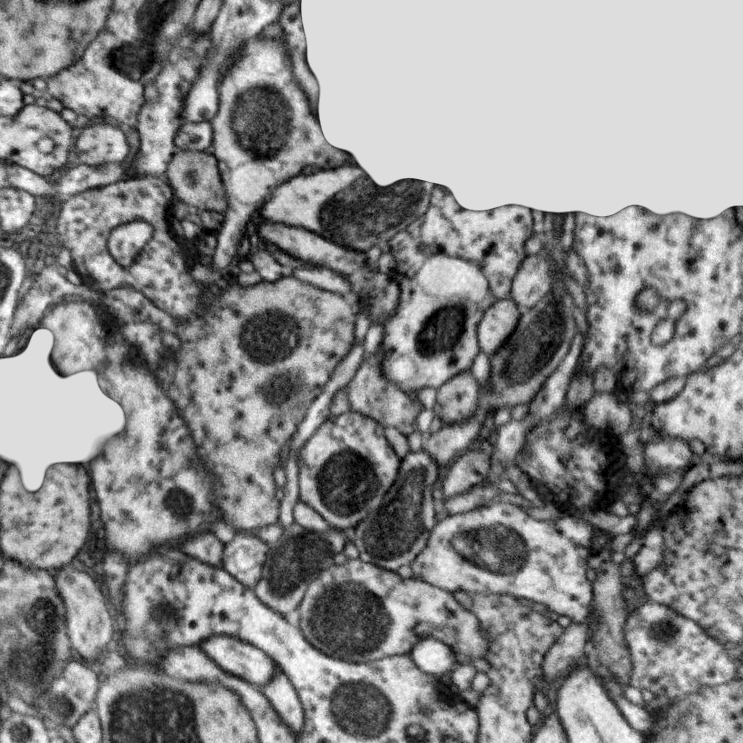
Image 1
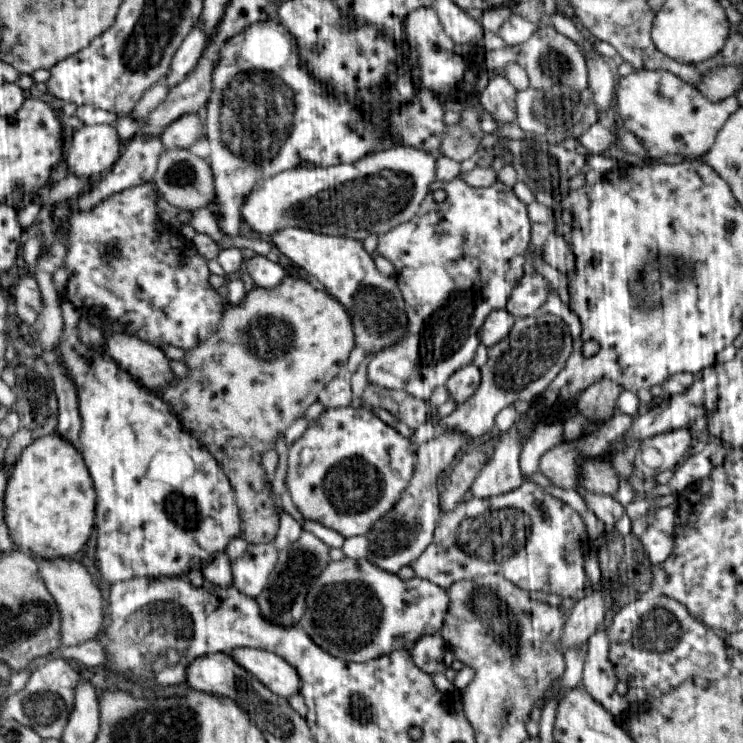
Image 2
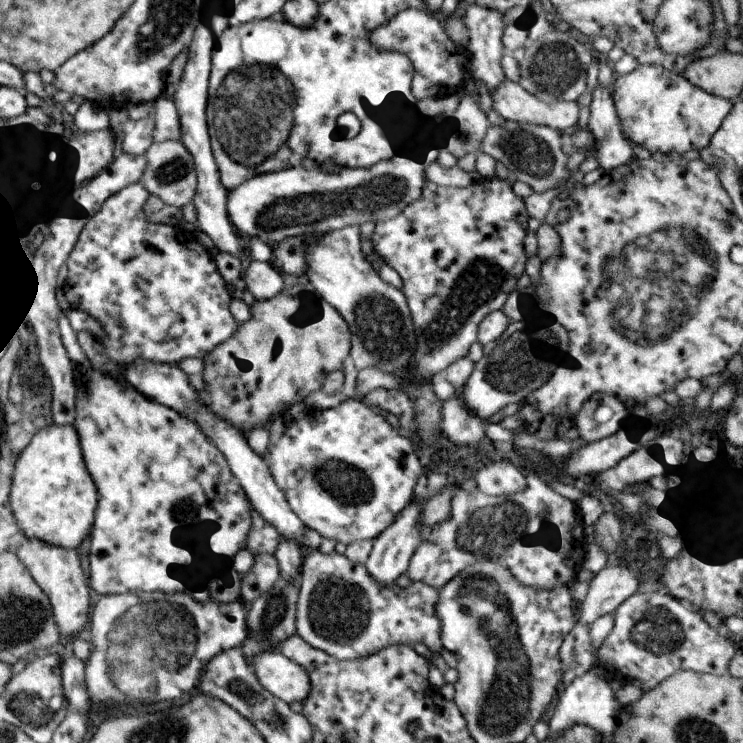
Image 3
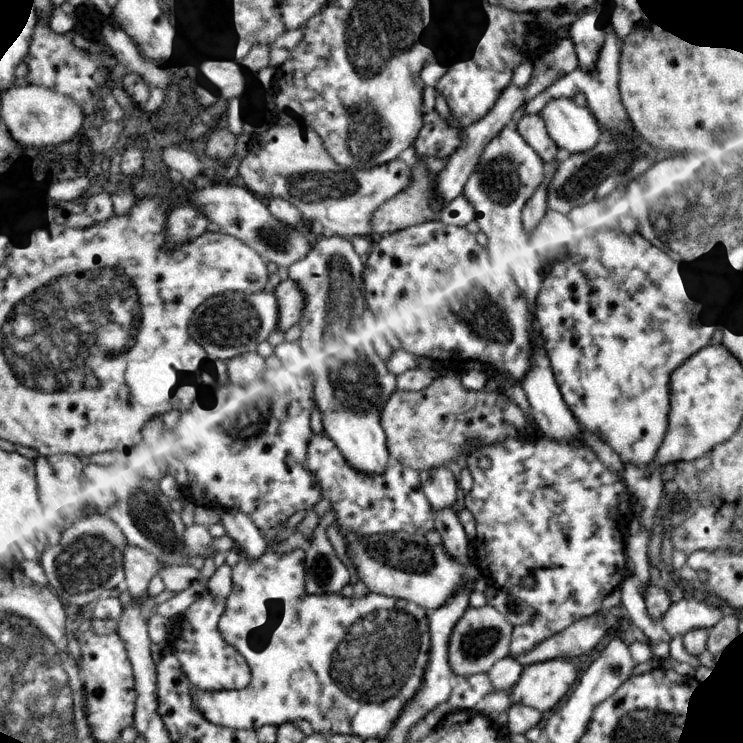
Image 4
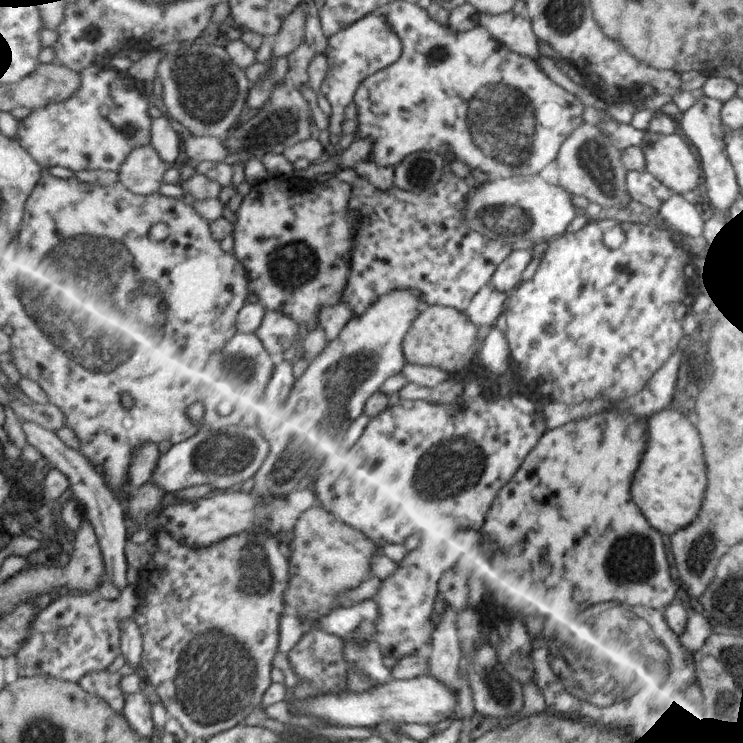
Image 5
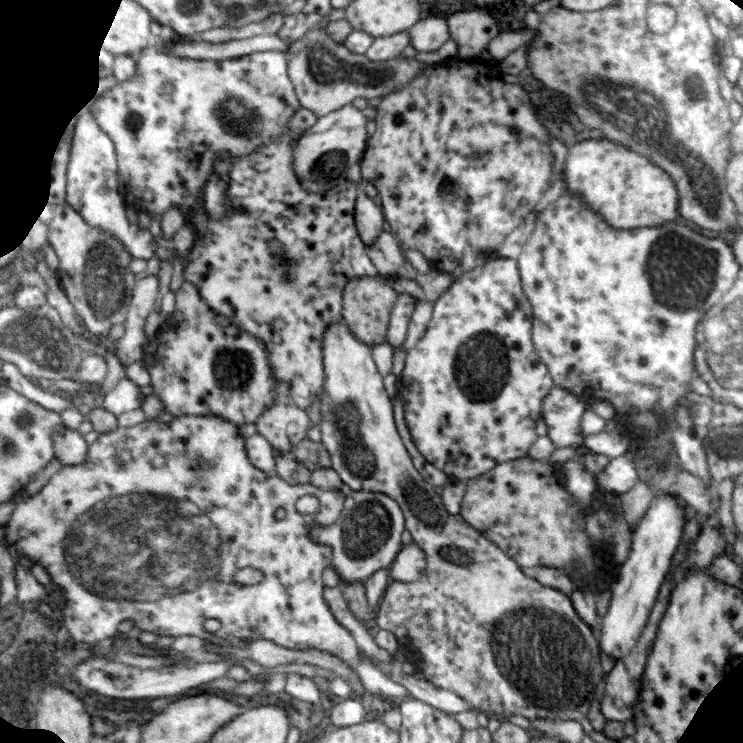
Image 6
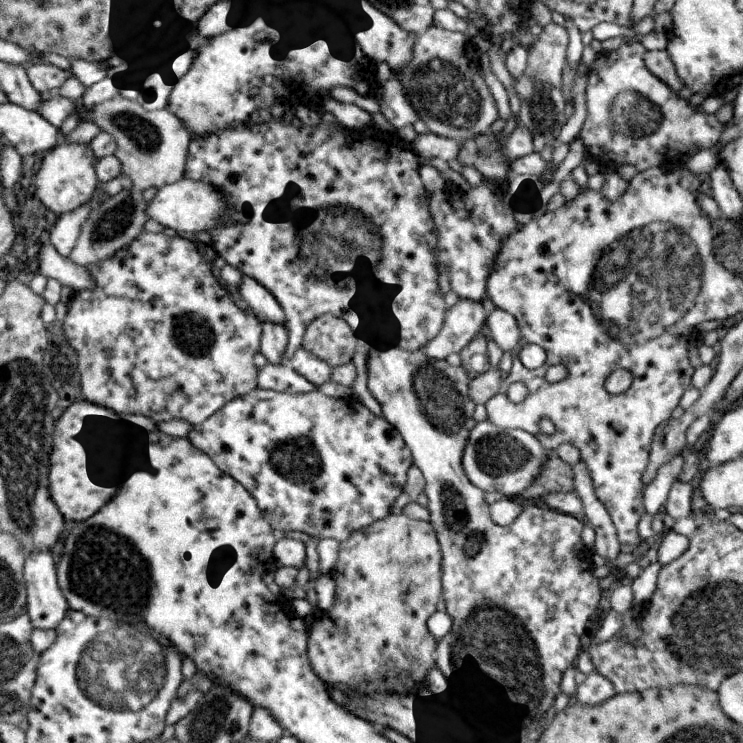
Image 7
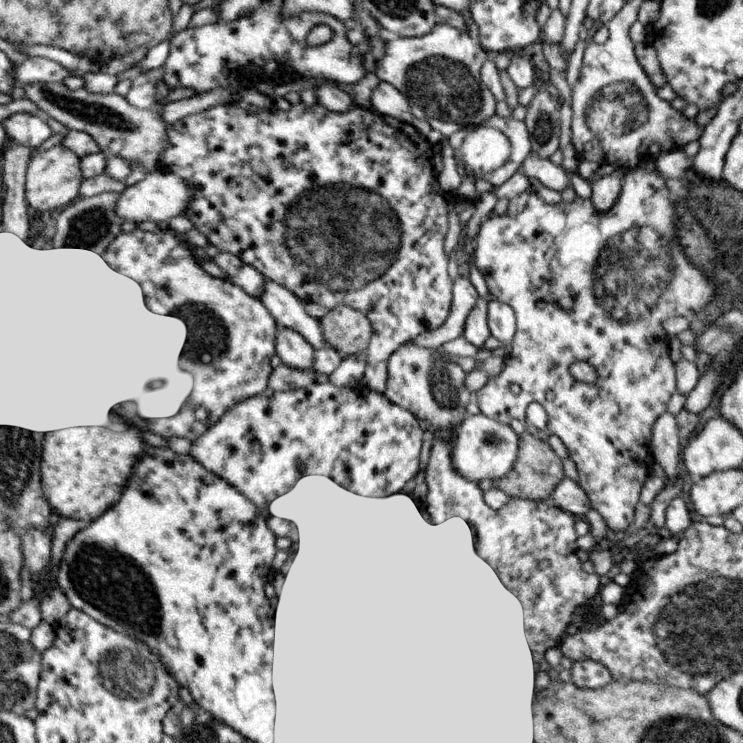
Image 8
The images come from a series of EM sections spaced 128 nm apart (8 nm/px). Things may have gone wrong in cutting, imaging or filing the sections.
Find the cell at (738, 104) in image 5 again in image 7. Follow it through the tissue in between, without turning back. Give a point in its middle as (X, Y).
(28, 131)

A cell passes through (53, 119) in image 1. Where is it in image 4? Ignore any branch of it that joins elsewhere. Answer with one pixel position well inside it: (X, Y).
(662, 724)

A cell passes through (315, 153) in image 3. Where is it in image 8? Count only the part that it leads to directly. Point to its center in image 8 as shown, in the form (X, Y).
(265, 45)

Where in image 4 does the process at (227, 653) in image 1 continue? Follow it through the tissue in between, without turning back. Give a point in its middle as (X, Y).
(572, 128)

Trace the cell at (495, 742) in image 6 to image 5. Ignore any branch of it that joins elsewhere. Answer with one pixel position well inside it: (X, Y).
(137, 711)

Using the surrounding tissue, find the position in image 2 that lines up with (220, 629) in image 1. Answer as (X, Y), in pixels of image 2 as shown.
(229, 633)

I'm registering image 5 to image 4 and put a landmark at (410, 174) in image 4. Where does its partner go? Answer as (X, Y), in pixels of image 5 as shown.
(306, 565)

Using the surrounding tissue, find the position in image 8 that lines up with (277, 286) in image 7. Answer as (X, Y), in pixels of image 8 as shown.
(287, 276)

